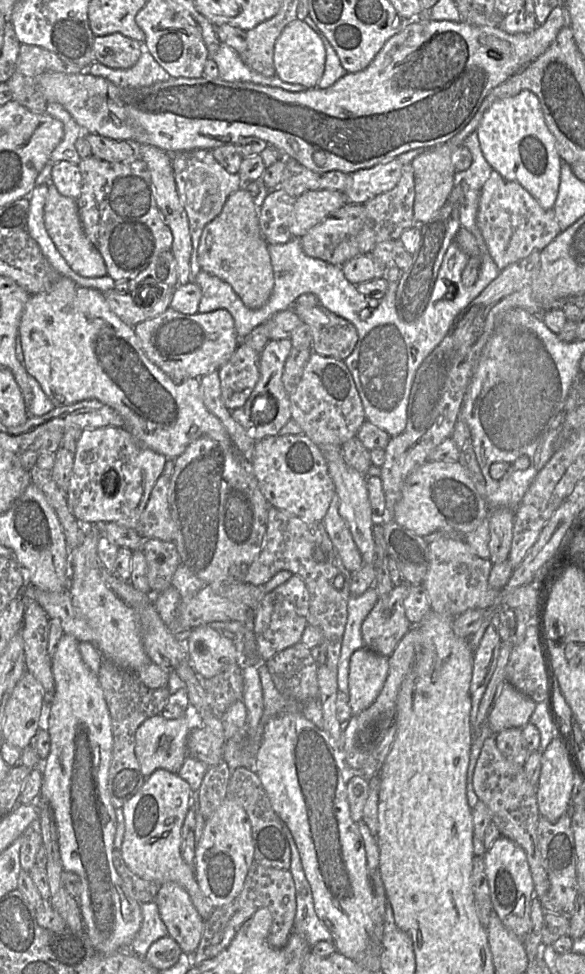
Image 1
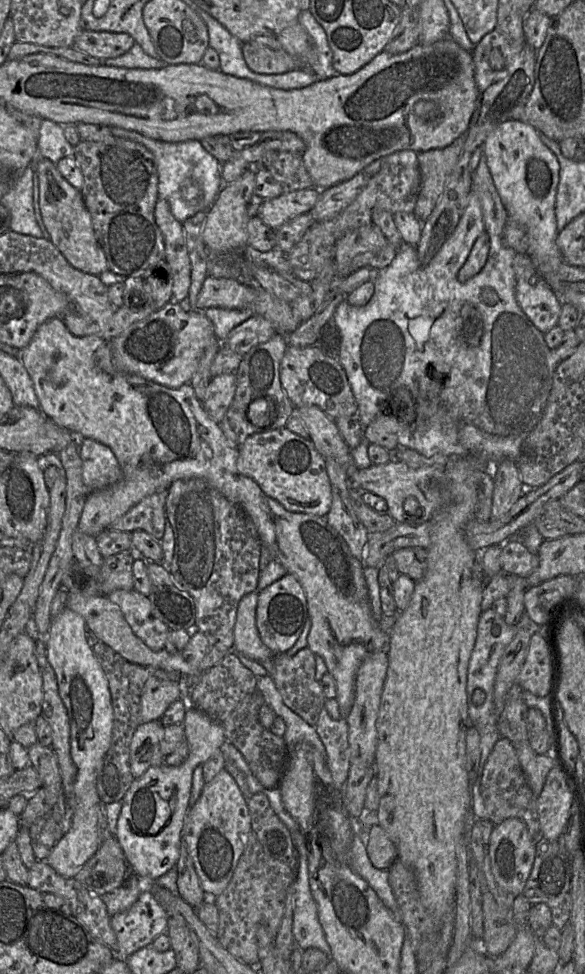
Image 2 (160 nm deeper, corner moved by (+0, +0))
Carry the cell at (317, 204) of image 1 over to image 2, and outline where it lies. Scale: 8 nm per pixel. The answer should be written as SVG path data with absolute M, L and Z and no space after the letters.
M310 188L266 199L259 207L257 216L265 225L275 230L286 222L309 213L318 201L320 194L320 189Z

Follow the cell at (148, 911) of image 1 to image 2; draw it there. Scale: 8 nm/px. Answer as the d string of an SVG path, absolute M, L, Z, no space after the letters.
M144 889L137 901L127 910L111 917L111 927L117 938L117 952L127 958L150 945L158 936L167 934L168 915L149 889Z

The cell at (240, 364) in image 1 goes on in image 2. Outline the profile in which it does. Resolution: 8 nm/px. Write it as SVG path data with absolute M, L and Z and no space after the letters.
M235 373L213 377L205 397L201 401L206 414L216 423L220 423L230 407L236 391Z

